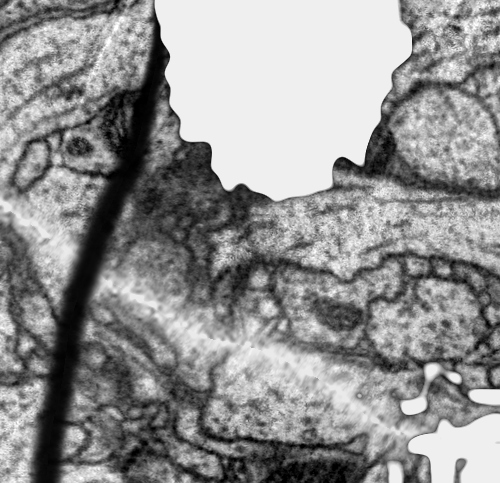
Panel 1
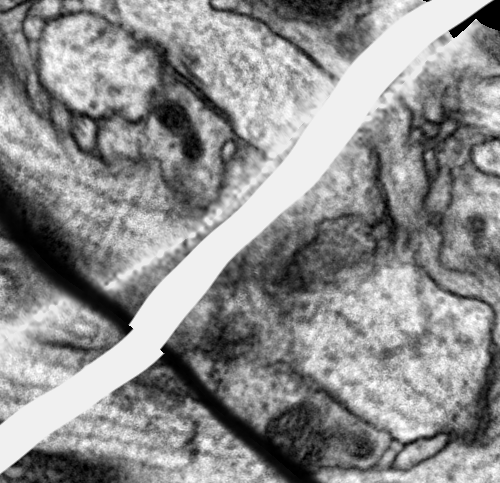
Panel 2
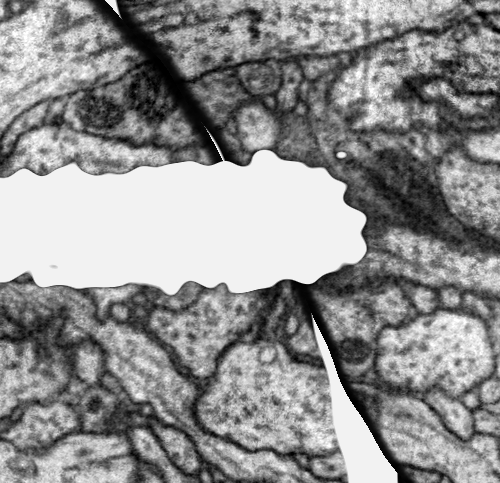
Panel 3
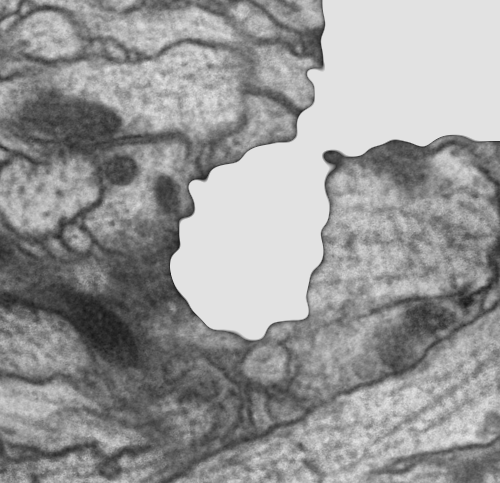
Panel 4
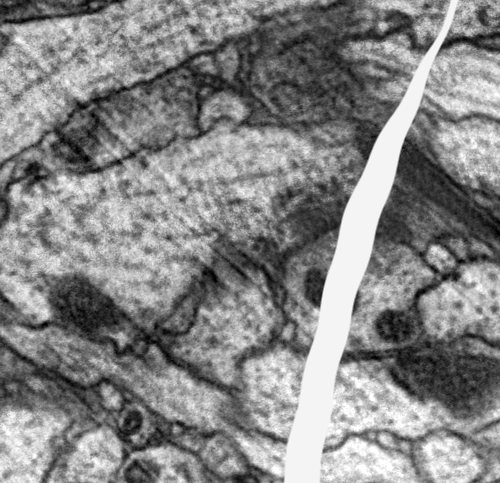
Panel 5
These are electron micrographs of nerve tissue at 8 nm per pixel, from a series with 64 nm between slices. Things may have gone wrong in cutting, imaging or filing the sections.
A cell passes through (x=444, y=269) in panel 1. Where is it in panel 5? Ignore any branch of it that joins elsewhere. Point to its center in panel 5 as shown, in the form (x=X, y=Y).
(x=456, y=244)

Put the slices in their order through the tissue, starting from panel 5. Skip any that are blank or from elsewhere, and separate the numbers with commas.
5, 4, 3, 2, 1

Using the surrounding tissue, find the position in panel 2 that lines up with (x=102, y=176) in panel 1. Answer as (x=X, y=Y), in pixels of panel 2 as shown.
(x=368, y=414)

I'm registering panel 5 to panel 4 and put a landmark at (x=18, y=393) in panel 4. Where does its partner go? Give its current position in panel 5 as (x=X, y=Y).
(x=495, y=103)

